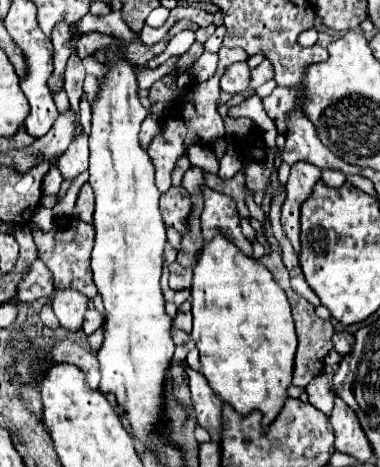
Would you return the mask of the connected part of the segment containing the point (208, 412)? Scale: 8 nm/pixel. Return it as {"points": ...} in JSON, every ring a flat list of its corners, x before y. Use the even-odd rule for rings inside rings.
{"points":[[188,369,188,377,190,377,190,391,192,391,192,401,196,407,196,417,198,417,198,425,204,427,212,441,220,445,220,437,222,437,222,399,214,395,214,391,210,389,206,377,198,371]]}

